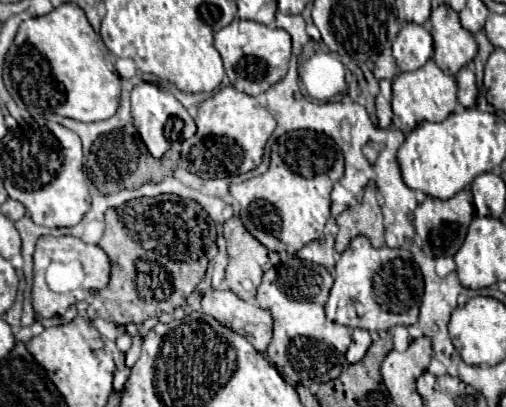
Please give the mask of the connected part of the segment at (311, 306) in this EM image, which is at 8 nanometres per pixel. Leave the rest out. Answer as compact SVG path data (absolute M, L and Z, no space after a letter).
M286 257L276 267L264 273L256 293L262 309L268 309L274 319L274 337L268 345L268 361L290 385L320 385L336 379L346 365L346 349L352 343L350 329L330 323L324 315L324 303L332 287L332 275L310 261Z

